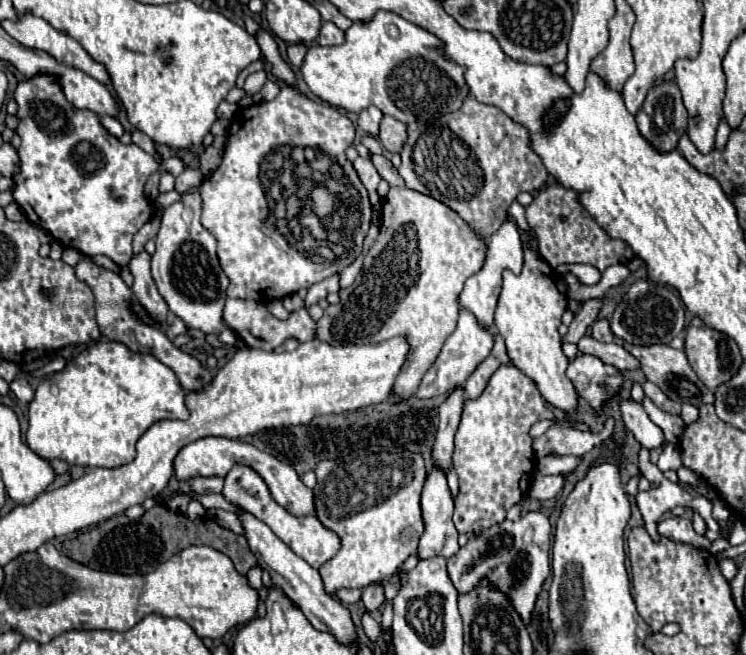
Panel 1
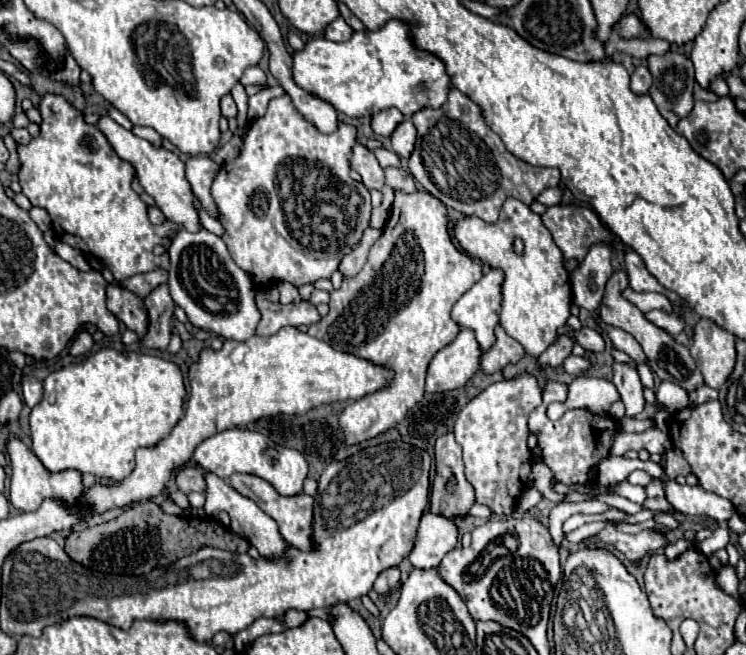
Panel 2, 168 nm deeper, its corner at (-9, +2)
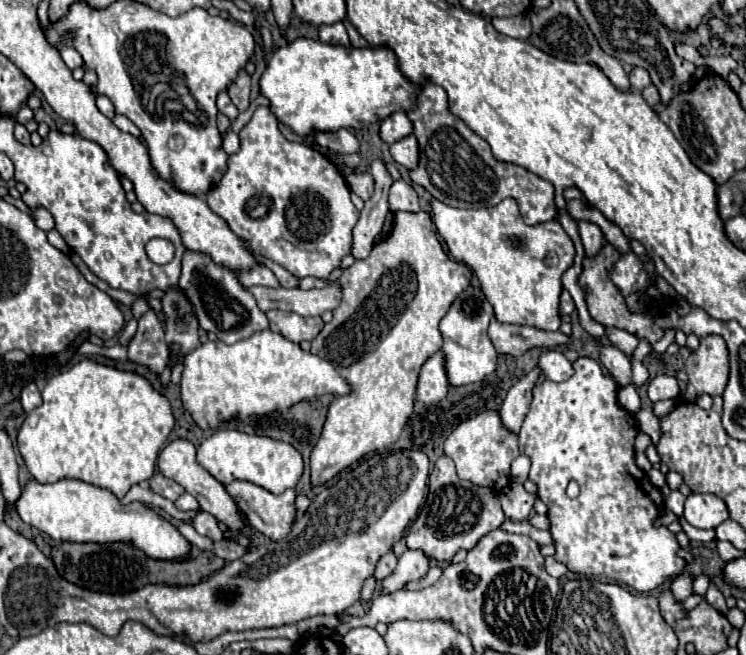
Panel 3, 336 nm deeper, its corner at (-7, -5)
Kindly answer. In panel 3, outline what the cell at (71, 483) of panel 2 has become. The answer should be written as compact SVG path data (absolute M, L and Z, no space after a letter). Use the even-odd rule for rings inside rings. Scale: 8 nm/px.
M28 480L16 500L18 516L34 528L40 528L54 540L70 542L116 542L126 540L144 550L152 558L180 560L190 552L190 542L180 536L174 524L170 524L158 512L146 508L140 502L120 506L110 490L86 484L82 480L58 480L54 484L40 484Z

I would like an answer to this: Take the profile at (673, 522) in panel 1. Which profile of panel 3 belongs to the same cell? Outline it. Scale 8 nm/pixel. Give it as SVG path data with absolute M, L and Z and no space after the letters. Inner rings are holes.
M713 582L710 583L710 586L705 594L705 599L720 613L726 614L728 611L725 597Z

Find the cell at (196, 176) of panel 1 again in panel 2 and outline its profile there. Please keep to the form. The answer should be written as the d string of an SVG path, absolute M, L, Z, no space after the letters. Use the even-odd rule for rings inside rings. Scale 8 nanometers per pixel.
M190 157L186 161L186 175L188 175L188 181L194 189L194 195L198 197L200 205L206 209L206 211L212 211L214 209L214 219L218 215L218 207L214 205L212 201L212 195L210 195L210 185L218 173L218 165L210 159L210 157Z

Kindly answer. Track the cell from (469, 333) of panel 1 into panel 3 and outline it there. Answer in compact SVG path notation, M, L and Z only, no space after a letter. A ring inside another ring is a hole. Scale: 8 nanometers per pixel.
M436 352L426 360L426 364L420 370L416 400L434 404L436 400L444 400L448 394L450 388L448 388L448 372L444 372L444 356Z

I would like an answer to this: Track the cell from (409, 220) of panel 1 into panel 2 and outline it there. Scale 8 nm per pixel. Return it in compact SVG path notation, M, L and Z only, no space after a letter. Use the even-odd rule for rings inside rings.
M416 191L410 195L396 193L386 231L382 231L380 239L374 243L366 265L358 275L342 279L342 287L330 293L330 313L322 317L320 323L310 325L308 329L312 337L326 341L336 351L352 353L360 359L368 359L374 365L390 367L394 371L394 379L388 387L382 387L380 391L356 399L354 403L350 403L350 407L340 413L340 427L344 433L346 447L378 437L388 429L396 427L406 417L406 413L422 399L430 359L442 347L450 345L450 341L454 341L460 331L458 325L450 321L450 309L480 277L480 261L452 245L448 233L446 207L442 205L442 201L438 201L426 191Z

